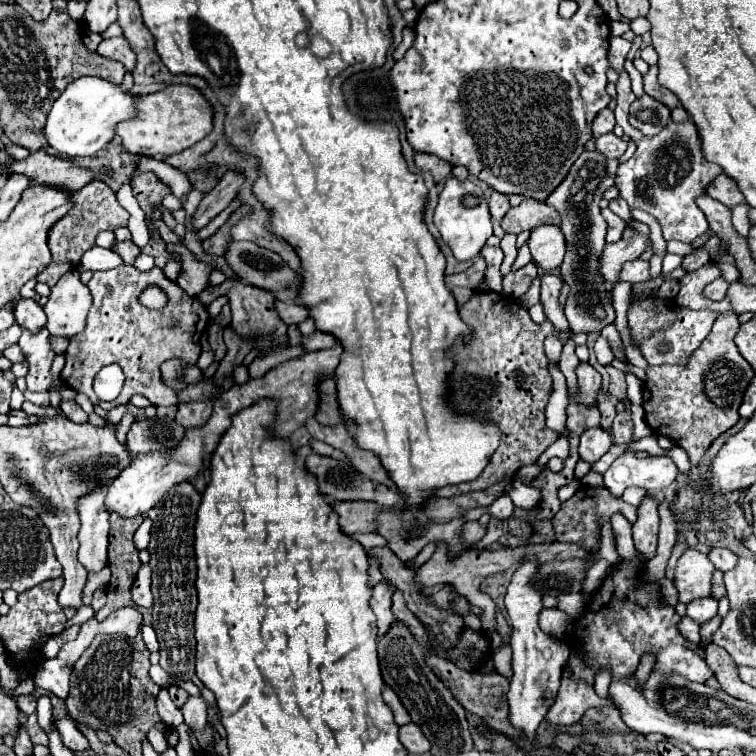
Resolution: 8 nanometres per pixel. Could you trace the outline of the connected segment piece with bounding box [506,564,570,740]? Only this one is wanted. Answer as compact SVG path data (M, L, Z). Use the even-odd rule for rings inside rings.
M522 564L516 572L514 578L508 586L506 592L506 610L510 616L512 624L512 680L510 680L510 690L508 690L508 706L510 706L510 716L514 728L520 728L528 740L536 740L540 722L544 720L548 708L556 702L558 688L560 688L560 668L566 664L570 650L568 644L554 640L552 636L544 634L538 626L538 612L542 610L542 598L540 594L530 586L530 580L536 572L538 564Z

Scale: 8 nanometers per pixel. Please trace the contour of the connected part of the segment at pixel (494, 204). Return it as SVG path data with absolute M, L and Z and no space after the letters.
M492 192L490 196L490 214L496 218L496 220L502 220L502 216L508 212L510 208L510 200L508 196L504 196L502 192Z

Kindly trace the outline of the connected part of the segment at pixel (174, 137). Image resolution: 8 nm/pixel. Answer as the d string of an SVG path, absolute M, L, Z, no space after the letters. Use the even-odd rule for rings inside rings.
M172 84L166 90L142 96L136 108L138 114L132 120L118 124L116 128L116 136L120 138L124 152L130 154L152 156L152 158L170 156L200 142L204 136L208 136L208 132L212 132L214 126L214 110L208 104L206 96L194 86Z

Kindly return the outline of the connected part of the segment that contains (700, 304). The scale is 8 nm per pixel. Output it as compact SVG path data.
M705 264L694 272L687 273L680 282L680 291L674 302L691 310L709 309L716 312L732 310L728 298L721 301L707 299L703 290L712 280L721 276L715 264Z

